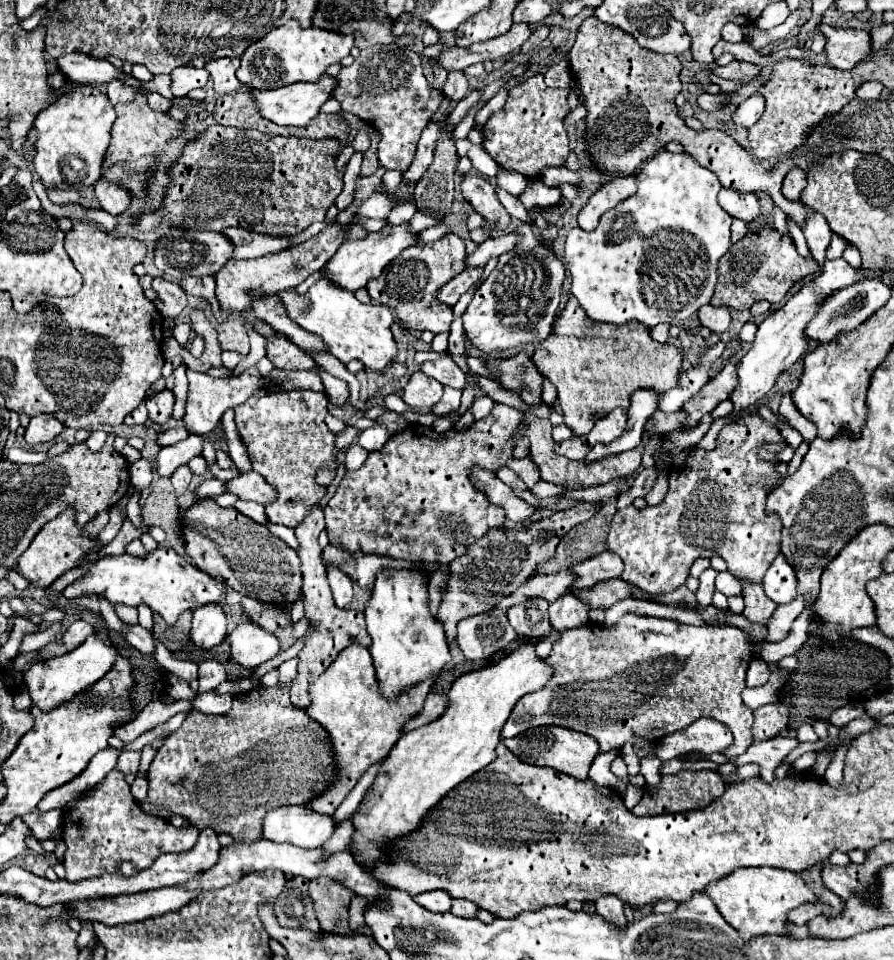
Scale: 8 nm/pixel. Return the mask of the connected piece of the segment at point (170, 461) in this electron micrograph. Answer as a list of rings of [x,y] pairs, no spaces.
[[[190,434],[186,440],[160,450],[158,460],[156,460],[158,474],[162,478],[170,478],[176,468],[188,464],[192,458],[196,458],[200,454],[202,454],[202,436]]]

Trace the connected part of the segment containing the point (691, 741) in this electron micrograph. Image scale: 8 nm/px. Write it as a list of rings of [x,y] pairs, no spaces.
[[[702,718],[690,724],[686,730],[668,734],[658,742],[654,754],[662,762],[668,762],[672,758],[690,754],[690,752],[702,752],[702,754],[714,754],[722,752],[726,746],[730,746],[732,734],[722,726],[720,722],[714,722],[712,718]]]

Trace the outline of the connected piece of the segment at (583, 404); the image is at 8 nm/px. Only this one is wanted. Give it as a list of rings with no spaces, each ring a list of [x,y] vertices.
[[[570,296],[566,308],[556,320],[554,332],[536,346],[532,360],[538,366],[538,372],[556,386],[564,424],[574,432],[574,436],[586,434],[598,418],[604,418],[614,408],[628,410],[632,392],[640,388],[650,388],[656,394],[664,394],[666,390],[678,386],[678,374],[682,364],[676,346],[658,344],[650,340],[650,332],[644,326],[638,326],[636,322],[628,322],[626,326],[610,326],[610,324],[590,326],[590,318],[584,316],[584,310],[578,306],[578,302],[574,302],[574,296]]]

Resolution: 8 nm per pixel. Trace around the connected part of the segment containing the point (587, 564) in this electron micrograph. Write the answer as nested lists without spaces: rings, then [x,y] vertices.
[[[602,552],[590,560],[584,560],[580,564],[570,566],[570,572],[576,576],[574,584],[570,586],[570,592],[590,590],[598,582],[608,582],[612,578],[620,578],[622,574],[622,560],[618,554]]]

